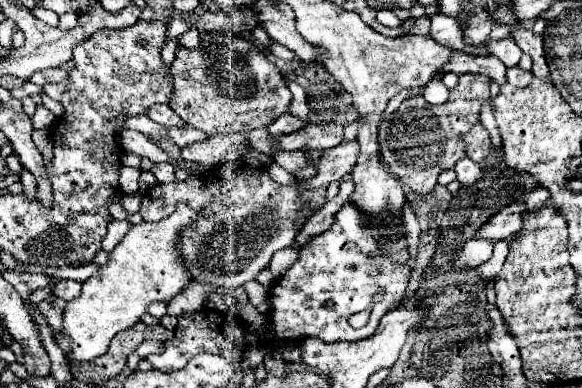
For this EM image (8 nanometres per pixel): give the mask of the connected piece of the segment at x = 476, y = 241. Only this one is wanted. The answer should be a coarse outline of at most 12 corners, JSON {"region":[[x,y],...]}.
{"region":[[470,238],[454,260],[478,266],[492,256],[494,242]]}

